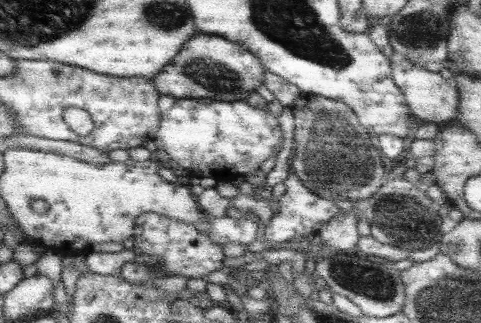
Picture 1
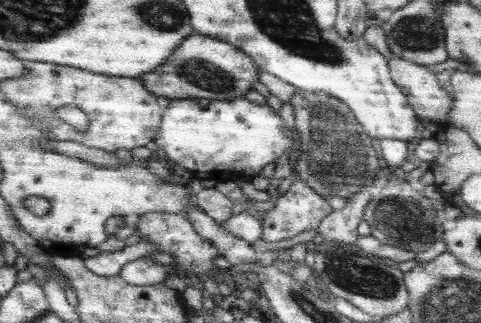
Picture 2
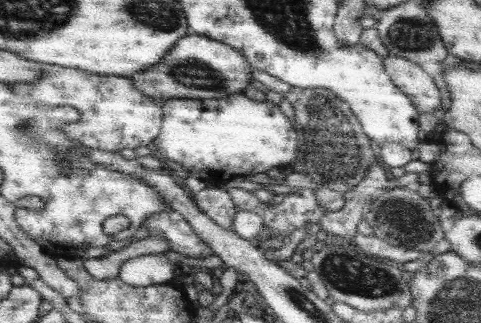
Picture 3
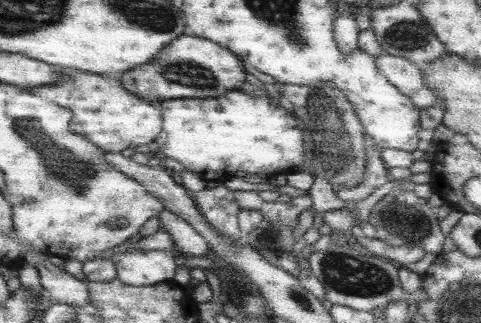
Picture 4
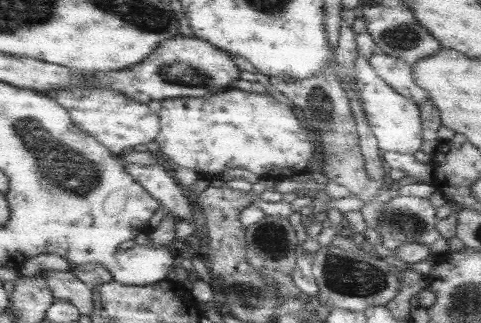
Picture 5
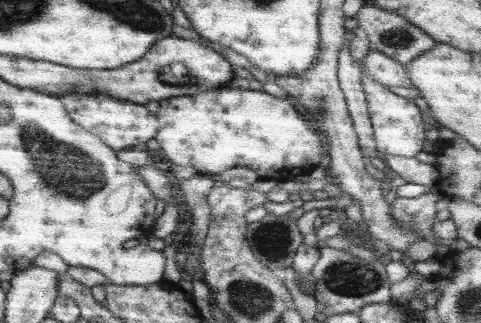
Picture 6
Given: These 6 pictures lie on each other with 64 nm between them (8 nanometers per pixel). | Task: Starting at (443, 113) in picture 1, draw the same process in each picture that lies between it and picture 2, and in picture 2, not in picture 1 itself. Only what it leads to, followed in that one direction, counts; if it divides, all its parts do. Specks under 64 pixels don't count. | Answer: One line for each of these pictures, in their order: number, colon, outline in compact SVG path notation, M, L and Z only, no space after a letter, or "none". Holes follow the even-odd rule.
2: M391 58L387 66L393 82L403 90L417 118L443 126L453 106L453 96L451 92L443 90L445 86L437 82L435 74L431 74L425 66L407 62L403 58Z

